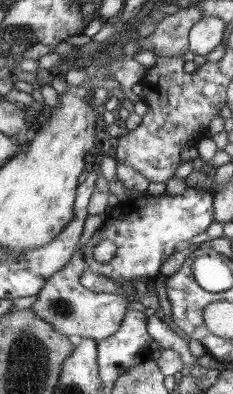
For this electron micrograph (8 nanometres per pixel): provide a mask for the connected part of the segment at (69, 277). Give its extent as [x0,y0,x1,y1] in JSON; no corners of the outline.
[29,212,131,341]

